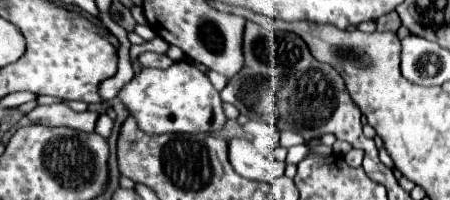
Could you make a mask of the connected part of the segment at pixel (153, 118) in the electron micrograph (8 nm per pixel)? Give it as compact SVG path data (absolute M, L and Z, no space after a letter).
M177 61L169 69L143 67L143 71L135 75L133 81L121 89L119 99L127 105L131 115L137 119L139 127L155 135L215 133L227 121L219 91L211 85L207 75L201 73L189 61Z

